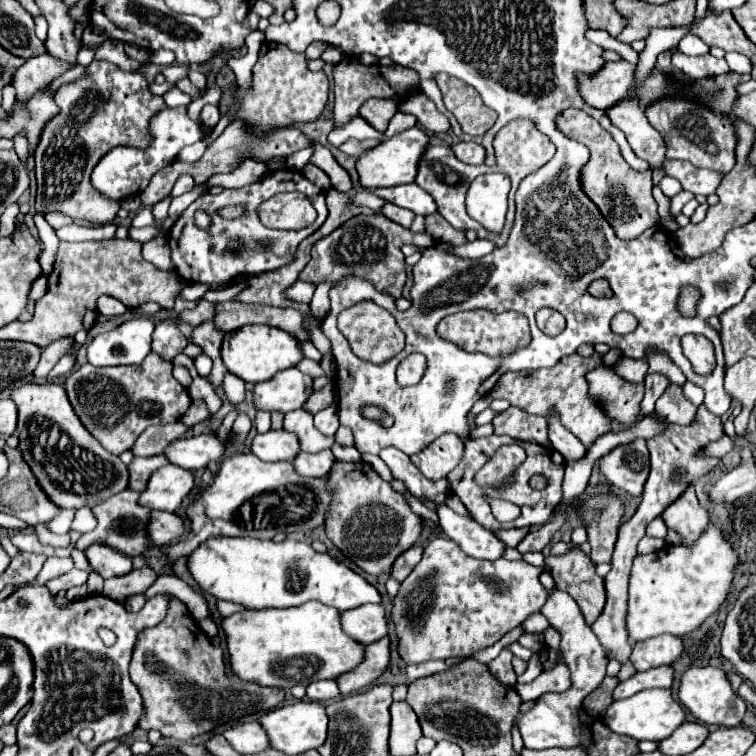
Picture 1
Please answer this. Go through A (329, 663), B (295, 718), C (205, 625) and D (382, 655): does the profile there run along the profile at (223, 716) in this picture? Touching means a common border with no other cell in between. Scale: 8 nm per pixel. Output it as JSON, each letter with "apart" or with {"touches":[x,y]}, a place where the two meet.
{"A":{"touches":[249,680]},"B":{"touches":[271,708]},"C":{"touches":[202,631]},"D":"apart"}

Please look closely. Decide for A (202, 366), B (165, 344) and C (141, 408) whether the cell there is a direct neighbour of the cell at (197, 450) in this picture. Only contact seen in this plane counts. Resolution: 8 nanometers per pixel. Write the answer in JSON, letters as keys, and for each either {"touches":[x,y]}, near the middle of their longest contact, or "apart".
{"A":"apart","B":"apart","C":"apart"}

